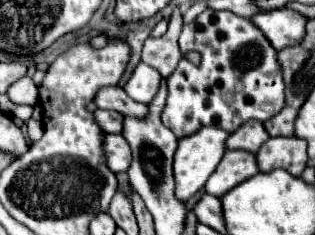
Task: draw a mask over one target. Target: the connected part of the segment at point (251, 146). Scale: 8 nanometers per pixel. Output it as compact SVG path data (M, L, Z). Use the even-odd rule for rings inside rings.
M248 121L242 127L238 127L234 133L230 133L230 137L226 139L226 147L256 153L266 139L268 139L268 133L264 131L262 123L260 121Z

